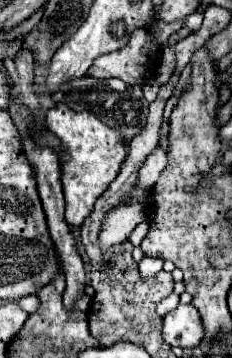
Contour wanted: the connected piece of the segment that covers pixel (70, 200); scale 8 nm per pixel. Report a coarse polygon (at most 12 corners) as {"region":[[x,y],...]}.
{"region":[[90,111],[46,113],[66,159],[66,221],[80,227],[126,159]]}

